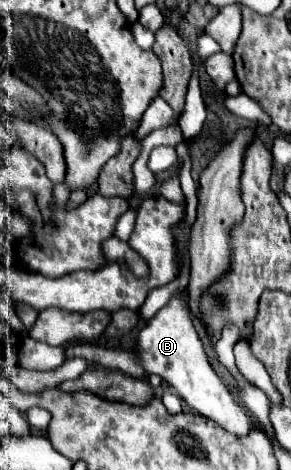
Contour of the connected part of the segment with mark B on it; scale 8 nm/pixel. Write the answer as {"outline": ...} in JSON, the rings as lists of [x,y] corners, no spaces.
{"outline":[[[187,288],[177,290],[167,306],[163,306],[137,334],[137,346],[135,356],[139,366],[145,370],[145,374],[159,374],[163,380],[167,380],[179,396],[195,408],[195,412],[205,414],[207,418],[219,422],[223,428],[235,434],[247,434],[251,426],[257,426],[255,418],[251,418],[225,390],[221,380],[217,378],[215,370],[209,364],[207,350],[199,338],[199,332],[193,324],[191,310],[189,310],[189,294]]]}

